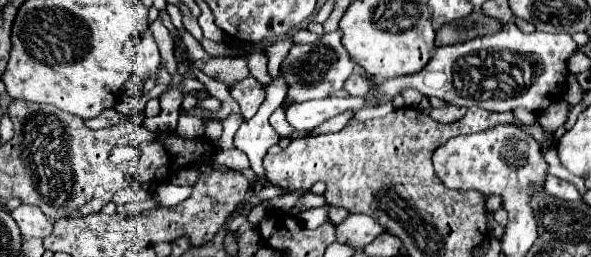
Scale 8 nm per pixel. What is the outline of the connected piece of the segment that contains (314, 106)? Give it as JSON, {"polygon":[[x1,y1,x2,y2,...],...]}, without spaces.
{"polygon":[[328,97,328,99,316,99,316,101,304,101,300,105,292,105,286,109,286,119,288,123,298,129,314,129,320,123,324,123,330,117,336,117,344,111,360,111,362,107,374,107,370,105,364,97,348,97,348,99,338,99,338,97]]}

